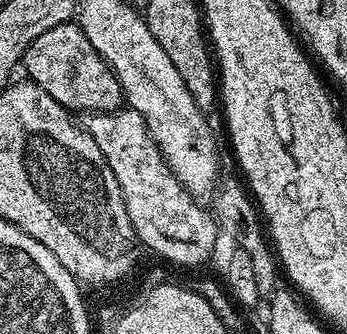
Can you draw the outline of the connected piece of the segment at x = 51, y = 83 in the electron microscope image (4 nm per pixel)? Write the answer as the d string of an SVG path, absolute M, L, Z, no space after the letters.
M75 21L63 22L58 28L50 28L50 32L42 32L25 52L22 66L28 69L27 77L31 81L37 82L69 112L84 110L88 114L111 114L121 109L124 102L124 93L114 72L106 60L102 60L94 44L86 40Z

